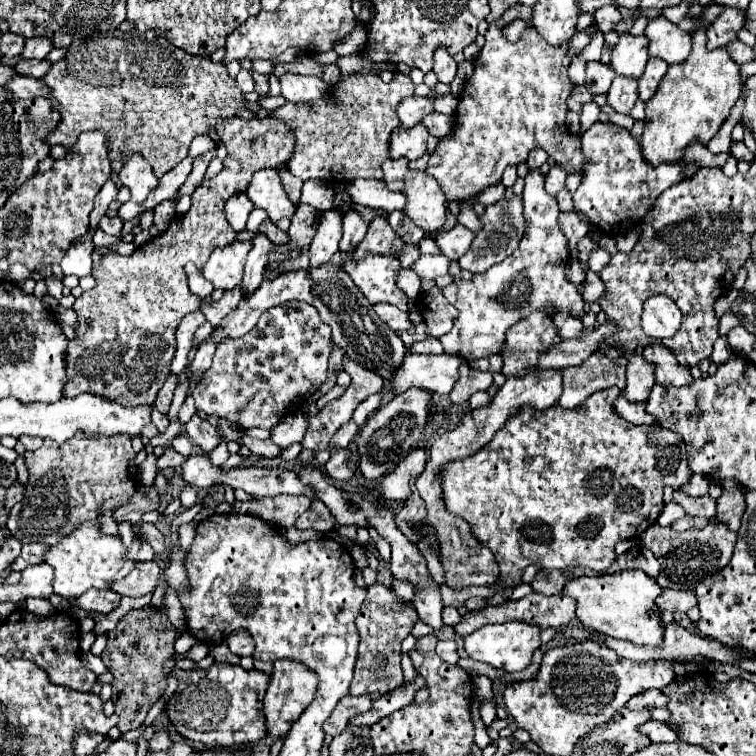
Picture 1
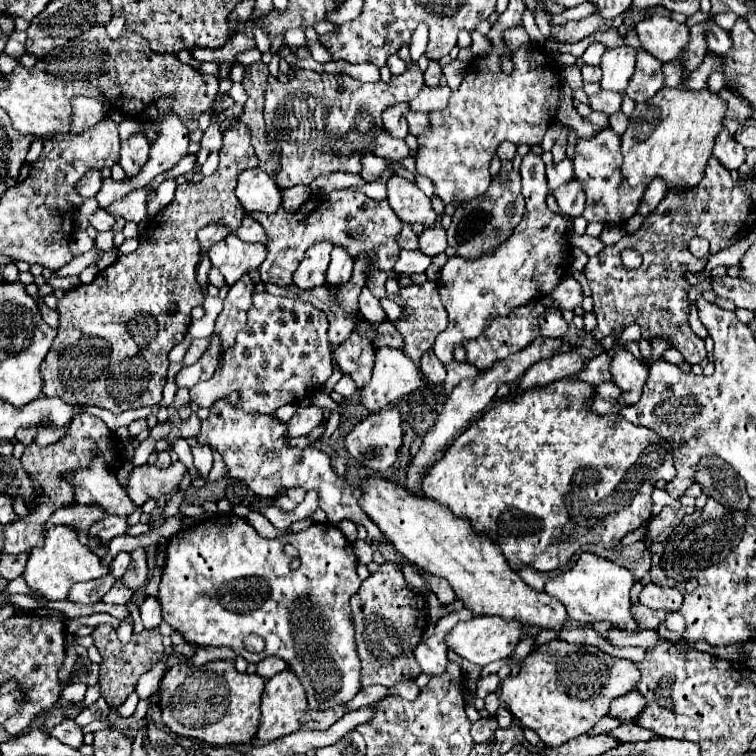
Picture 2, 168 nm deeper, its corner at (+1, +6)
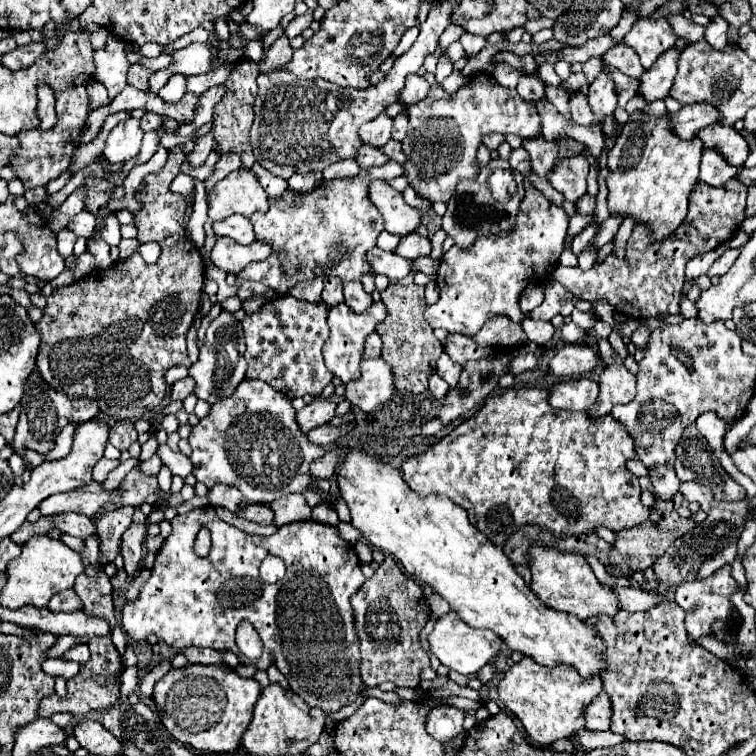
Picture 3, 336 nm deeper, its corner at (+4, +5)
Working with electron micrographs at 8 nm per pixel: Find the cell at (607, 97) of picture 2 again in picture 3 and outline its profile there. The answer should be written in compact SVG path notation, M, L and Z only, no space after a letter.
M577 92L575 96L571 96L571 116L573 116L573 122L581 124L581 126L591 126L591 122L595 120L595 114L593 114L585 94Z

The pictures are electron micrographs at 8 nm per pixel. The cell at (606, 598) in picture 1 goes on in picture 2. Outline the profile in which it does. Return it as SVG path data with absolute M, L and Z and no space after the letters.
M582 553L580 559L574 563L574 567L560 573L554 579L550 579L544 585L544 591L548 595L560 599L568 611L568 617L578 623L592 625L596 621L610 621L618 629L636 633L636 623L630 615L632 585L634 585L634 575L628 569L624 569L608 559L602 559L594 553Z

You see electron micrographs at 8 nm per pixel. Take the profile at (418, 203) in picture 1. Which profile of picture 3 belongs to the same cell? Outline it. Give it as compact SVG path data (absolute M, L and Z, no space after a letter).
M373 182L369 186L369 198L381 212L387 232L407 236L421 226L421 210L409 206L403 200L403 194L393 190L389 182Z

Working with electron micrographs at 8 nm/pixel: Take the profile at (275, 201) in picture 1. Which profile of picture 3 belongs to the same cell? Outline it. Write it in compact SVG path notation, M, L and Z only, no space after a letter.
M235 170L225 180L219 180L213 192L207 196L209 218L221 222L231 214L251 216L255 212L267 212L267 194L259 184L257 176L247 170Z

